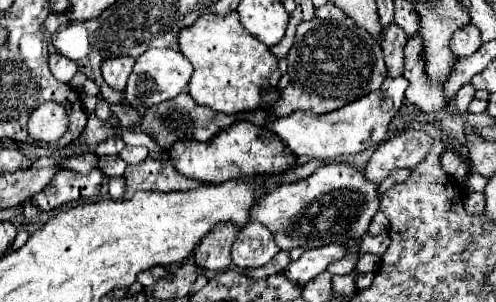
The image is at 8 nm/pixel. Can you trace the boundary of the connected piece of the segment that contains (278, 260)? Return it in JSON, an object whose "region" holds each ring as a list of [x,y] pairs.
{"region":[[[280,250],[266,266],[260,266],[260,268],[254,268],[254,270],[248,268],[248,270],[244,270],[244,274],[252,276],[252,278],[264,278],[264,276],[270,276],[270,274],[280,274],[288,266],[288,262],[290,262],[288,252]]]}

